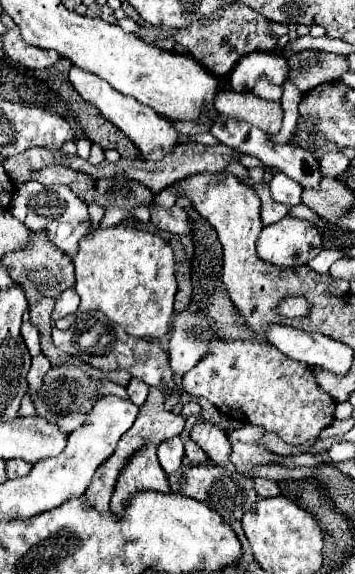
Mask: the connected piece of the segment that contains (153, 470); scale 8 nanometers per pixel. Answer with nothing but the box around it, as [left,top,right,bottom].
[110,444,170,514]

